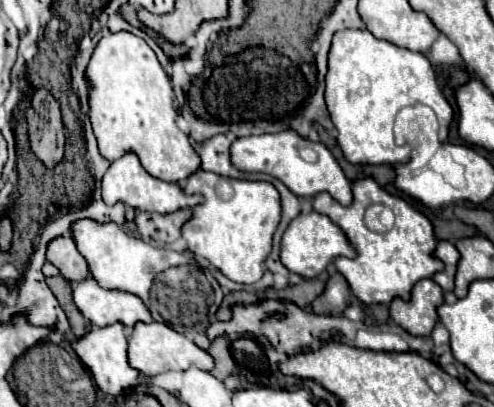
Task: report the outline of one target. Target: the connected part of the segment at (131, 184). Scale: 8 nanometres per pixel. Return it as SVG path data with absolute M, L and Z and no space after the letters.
M126 153L124 157L120 157L118 161L114 161L110 165L110 169L106 171L106 175L102 177L102 197L106 201L106 205L114 205L116 201L122 201L128 207L134 207L138 211L148 211L148 213L174 213L178 209L186 209L186 207L196 207L204 201L202 195L186 195L184 189L178 183L168 183L162 179L152 177L138 161L138 157L134 153Z

